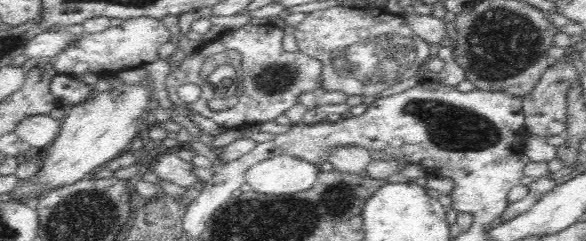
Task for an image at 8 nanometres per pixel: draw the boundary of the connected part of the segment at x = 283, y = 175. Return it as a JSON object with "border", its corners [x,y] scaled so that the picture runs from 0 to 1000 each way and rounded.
{"border":[[[485,639],[423,697],[418,759],[439,805],[512,805],[536,780],[544,710],[526,668]]]}

